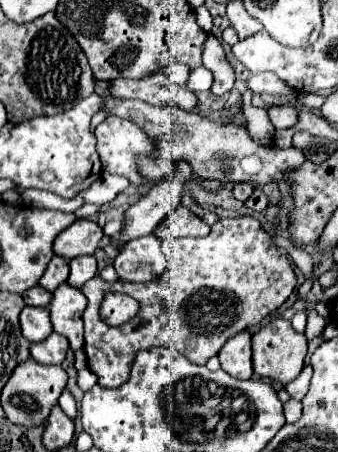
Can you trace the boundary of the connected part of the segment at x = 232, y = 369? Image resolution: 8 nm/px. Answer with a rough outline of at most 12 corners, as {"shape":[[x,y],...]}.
{"shape":[[242,331],[220,349],[222,369],[252,377],[252,335]]}

